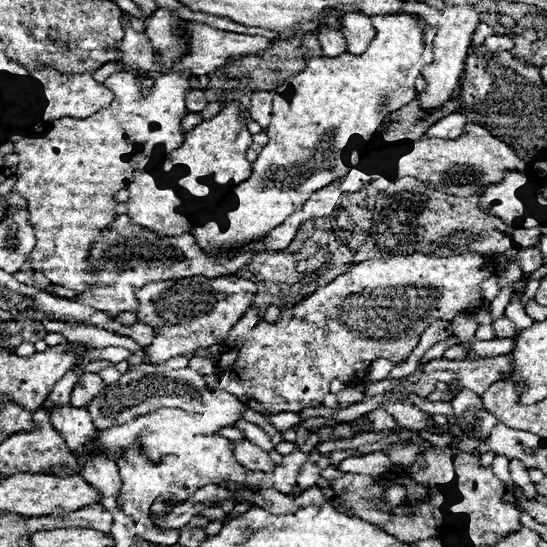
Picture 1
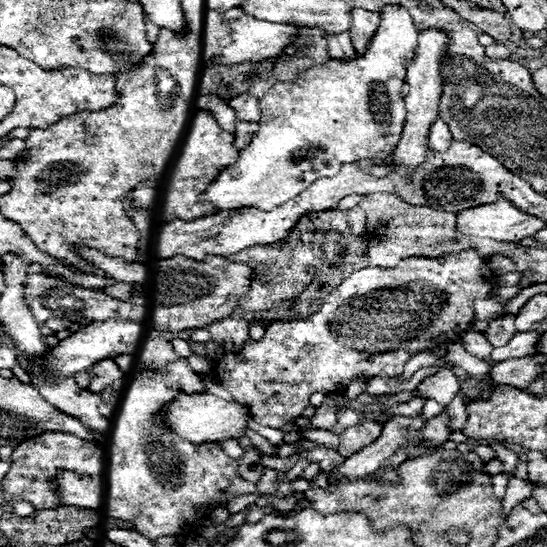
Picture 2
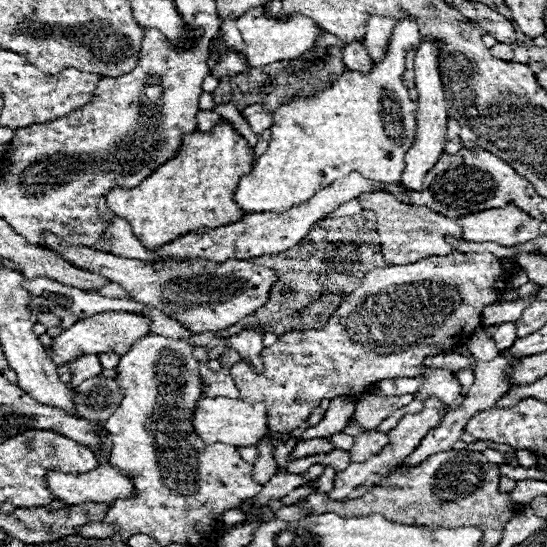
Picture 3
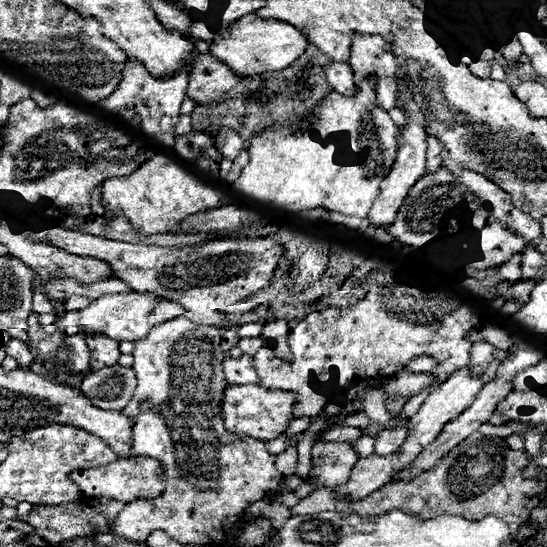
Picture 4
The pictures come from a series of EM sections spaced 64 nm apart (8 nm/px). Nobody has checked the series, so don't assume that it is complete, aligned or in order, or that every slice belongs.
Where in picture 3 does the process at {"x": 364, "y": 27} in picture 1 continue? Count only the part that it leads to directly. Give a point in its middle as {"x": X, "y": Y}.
{"x": 378, "y": 38}

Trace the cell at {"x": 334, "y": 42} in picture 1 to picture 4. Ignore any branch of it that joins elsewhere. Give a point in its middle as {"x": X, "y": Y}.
{"x": 340, "y": 77}

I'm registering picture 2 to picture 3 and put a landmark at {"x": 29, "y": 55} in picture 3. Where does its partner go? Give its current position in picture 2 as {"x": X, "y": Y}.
{"x": 37, "y": 57}

